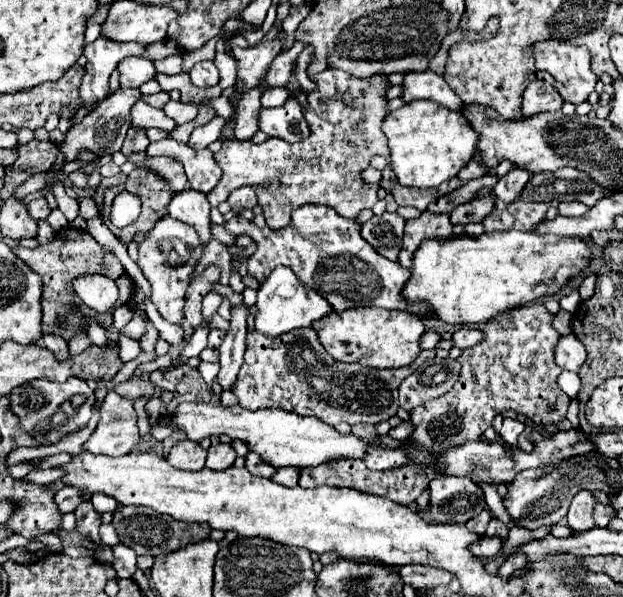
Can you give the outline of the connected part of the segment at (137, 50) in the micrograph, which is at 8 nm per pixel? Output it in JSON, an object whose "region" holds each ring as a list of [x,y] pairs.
{"region":[[[98,36],[94,42],[86,44],[84,56],[88,58],[80,86],[80,96],[84,106],[98,104],[108,92],[108,78],[116,70],[116,66],[130,56],[144,56],[146,44],[138,42],[112,42],[110,38]]]}

